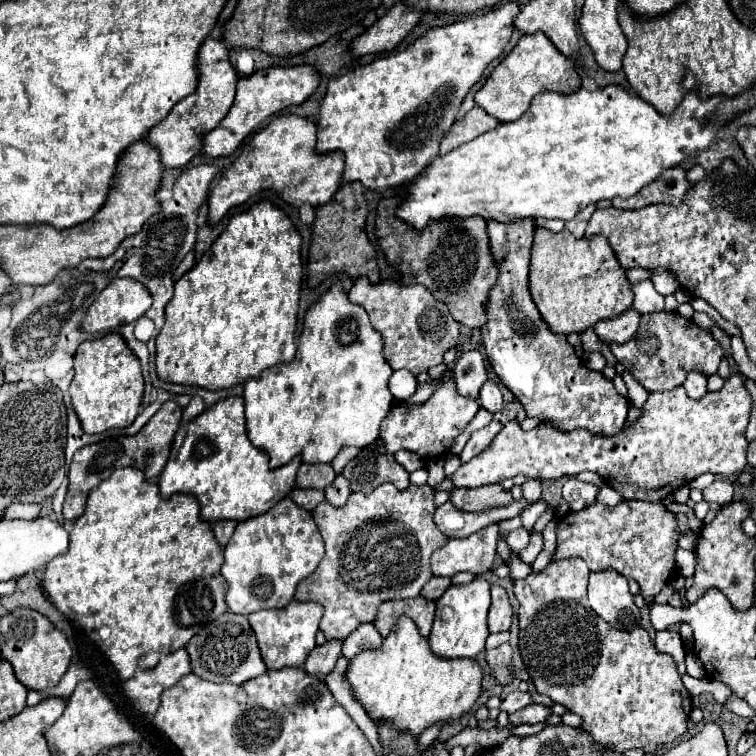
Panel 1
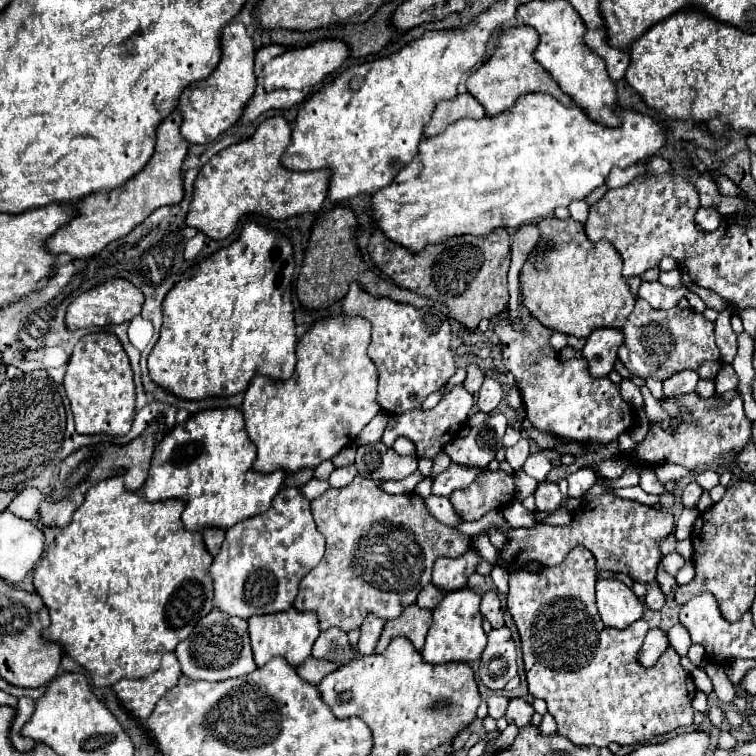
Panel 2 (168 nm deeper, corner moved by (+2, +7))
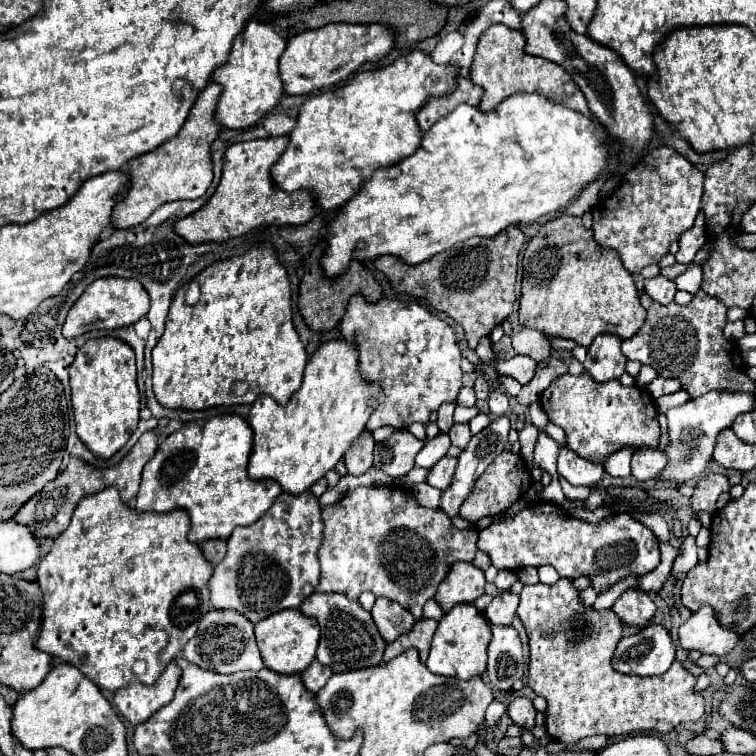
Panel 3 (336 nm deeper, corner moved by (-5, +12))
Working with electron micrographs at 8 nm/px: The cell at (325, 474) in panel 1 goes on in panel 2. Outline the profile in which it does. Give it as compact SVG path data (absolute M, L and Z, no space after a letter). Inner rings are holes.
M303 469L303 471L295 473L295 475L289 475L289 477L285 479L285 485L291 485L291 487L303 487L309 479L313 479L313 471L311 471L311 469Z

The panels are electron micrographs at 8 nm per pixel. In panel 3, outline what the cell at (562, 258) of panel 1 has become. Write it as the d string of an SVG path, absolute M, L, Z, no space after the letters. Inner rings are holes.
M568 216L542 224L538 234L528 242L522 268L524 278L520 296L520 322L540 330L542 334L570 338L576 340L576 344L588 348L598 334L616 334L620 338L634 336L646 318L646 310L640 304L640 294L634 286L632 274L624 268L616 252L610 252L610 248L600 248L592 230L586 230L580 218Z

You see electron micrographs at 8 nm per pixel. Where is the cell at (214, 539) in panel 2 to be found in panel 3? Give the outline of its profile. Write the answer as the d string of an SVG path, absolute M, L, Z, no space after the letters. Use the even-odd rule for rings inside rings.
M216 538L216 540L206 540L206 542L202 542L200 546L202 546L202 552L204 552L206 560L208 560L212 566L216 566L216 564L224 558L224 554L226 554L226 540L220 540L220 538Z

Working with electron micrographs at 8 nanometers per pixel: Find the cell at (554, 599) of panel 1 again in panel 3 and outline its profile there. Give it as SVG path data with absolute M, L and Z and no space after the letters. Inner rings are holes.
M560 578L556 584L546 586L542 582L534 586L524 586L520 592L520 604L516 612L526 628L530 640L530 668L528 684L530 688L548 700L546 710L546 730L562 744L576 744L582 738L606 734L606 736L628 736L632 732L670 732L682 722L698 722L704 714L704 698L694 688L696 676L688 672L682 662L674 662L672 668L660 676L630 676L614 672L610 660L614 648L622 638L622 620L618 620L612 608L596 610L594 606L584 606L580 600L580 590L574 586L572 578Z

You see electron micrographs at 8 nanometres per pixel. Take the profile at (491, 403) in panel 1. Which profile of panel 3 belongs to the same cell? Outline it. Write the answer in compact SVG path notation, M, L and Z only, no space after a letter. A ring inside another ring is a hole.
M492 390L488 396L488 406L490 406L492 416L504 416L508 408L508 394L502 390Z

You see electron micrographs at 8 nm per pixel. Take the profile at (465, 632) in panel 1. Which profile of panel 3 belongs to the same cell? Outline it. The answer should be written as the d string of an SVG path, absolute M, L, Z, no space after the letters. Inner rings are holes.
M458 604L458 608L452 608L442 616L438 630L432 638L432 648L426 666L430 672L440 676L468 680L472 676L480 676L486 670L488 646L490 646L490 624L484 618L484 614L474 604Z

